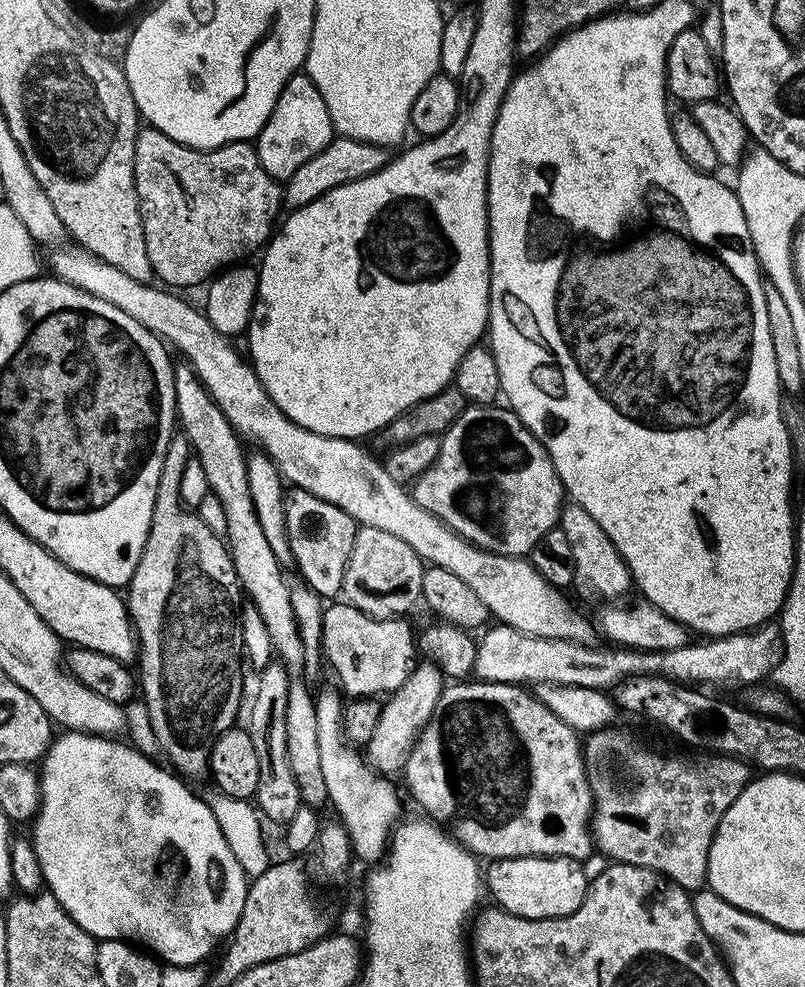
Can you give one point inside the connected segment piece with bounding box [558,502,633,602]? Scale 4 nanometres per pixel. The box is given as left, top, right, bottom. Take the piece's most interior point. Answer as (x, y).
(598, 568)

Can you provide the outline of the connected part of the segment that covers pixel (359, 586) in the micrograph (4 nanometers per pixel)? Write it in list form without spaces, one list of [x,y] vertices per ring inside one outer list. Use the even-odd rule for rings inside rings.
[[[360,526],[356,529],[354,550],[350,550],[350,562],[346,566],[340,591],[346,603],[362,610],[362,614],[370,614],[379,620],[395,620],[408,614],[404,612],[410,611],[415,604],[421,603],[425,567],[425,562],[406,542],[402,542],[401,538],[394,537],[389,531],[374,529],[372,526]]]

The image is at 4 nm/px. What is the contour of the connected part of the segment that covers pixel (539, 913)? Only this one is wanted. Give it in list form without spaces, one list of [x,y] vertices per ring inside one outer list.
[[[515,856],[509,860],[494,860],[486,868],[486,888],[492,891],[497,905],[505,912],[521,916],[527,920],[545,920],[569,916],[582,906],[584,897],[588,895],[590,883],[589,873],[584,873],[585,865],[578,860],[571,860],[565,856]]]

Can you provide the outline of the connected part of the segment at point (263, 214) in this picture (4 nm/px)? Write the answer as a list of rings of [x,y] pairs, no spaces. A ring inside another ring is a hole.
[[[141,127],[134,146],[134,182],[150,266],[155,279],[172,290],[203,285],[221,270],[247,261],[244,259],[251,252],[259,253],[273,235],[274,225],[282,212],[281,185],[262,170],[256,149],[248,142],[201,150],[174,142],[174,138],[162,134],[157,128]]]

